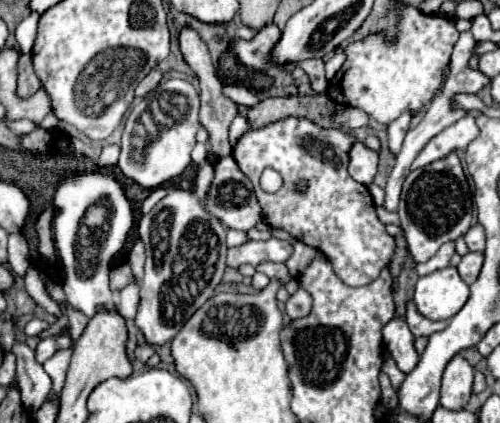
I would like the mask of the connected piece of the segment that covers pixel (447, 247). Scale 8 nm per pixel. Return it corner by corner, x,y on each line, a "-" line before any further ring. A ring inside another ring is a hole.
448,241
438,249
438,253
432,259
428,259
424,263
418,263
416,273
422,277
422,275
430,275
430,273
434,273
438,269
444,269
444,267
450,265
452,255
454,255
454,241

